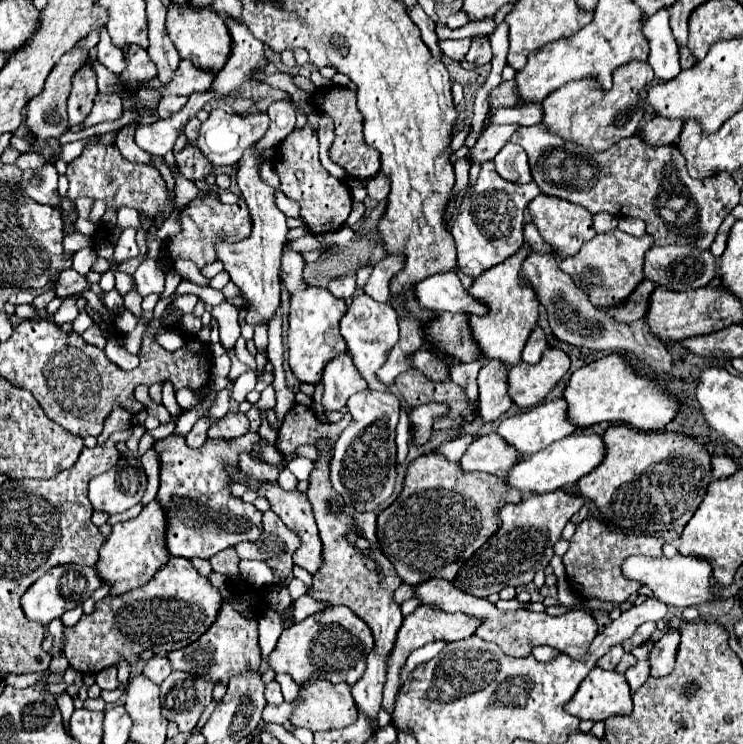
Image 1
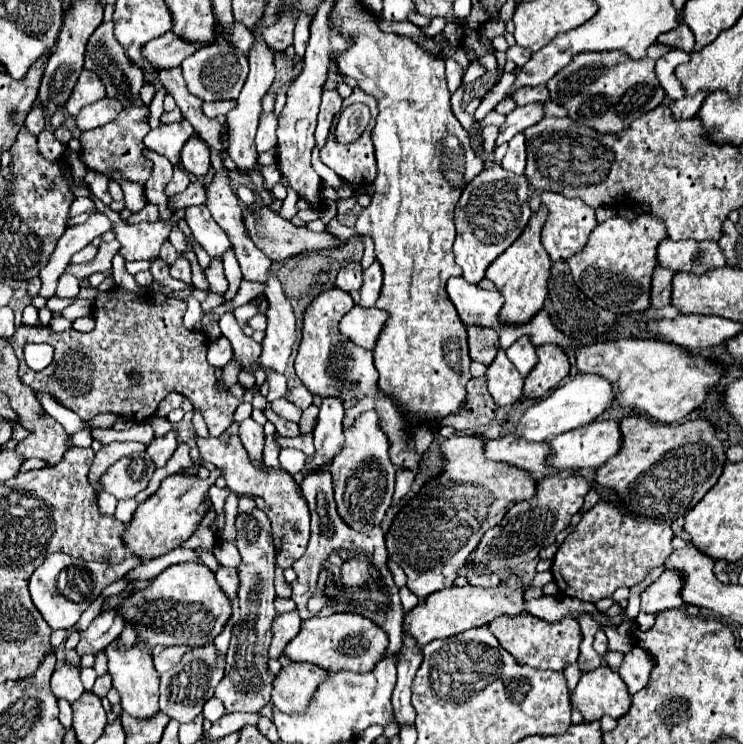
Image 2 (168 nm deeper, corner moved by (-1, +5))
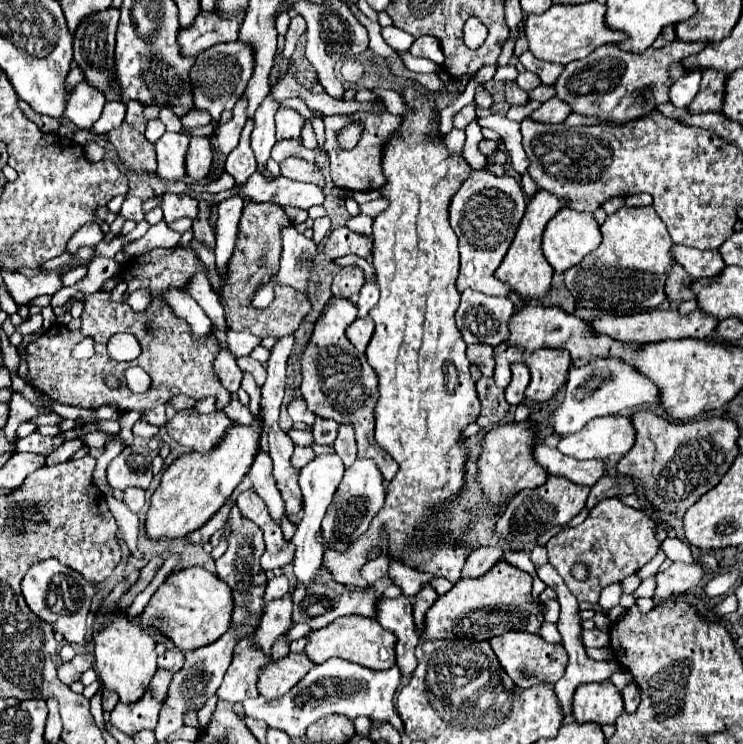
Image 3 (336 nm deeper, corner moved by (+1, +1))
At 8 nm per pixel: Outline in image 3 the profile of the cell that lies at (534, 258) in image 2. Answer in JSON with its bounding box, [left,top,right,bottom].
[495,191,565,301]

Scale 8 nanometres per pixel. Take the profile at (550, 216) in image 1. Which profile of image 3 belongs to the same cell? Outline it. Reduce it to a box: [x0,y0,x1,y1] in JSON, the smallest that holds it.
[543,207,601,273]

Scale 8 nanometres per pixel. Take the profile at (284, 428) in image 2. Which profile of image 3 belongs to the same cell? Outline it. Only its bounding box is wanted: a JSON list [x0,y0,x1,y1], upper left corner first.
[287,429,313,445]

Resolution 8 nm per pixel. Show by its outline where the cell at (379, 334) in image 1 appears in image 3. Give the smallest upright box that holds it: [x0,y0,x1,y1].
[347,317,375,353]

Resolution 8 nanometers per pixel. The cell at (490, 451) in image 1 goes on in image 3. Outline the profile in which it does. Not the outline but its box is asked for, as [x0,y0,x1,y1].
[533,443,605,487]

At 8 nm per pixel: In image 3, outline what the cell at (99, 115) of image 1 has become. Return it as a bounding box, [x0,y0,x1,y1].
[91,101,125,135]

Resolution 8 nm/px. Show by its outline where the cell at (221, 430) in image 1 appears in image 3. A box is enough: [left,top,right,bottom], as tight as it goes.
[247,451,285,519]

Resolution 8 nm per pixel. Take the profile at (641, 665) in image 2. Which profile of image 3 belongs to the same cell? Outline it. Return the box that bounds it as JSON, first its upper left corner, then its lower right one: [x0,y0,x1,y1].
[621,683,641,711]

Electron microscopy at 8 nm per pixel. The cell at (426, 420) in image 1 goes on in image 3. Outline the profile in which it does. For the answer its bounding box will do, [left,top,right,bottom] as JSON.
[301,297,397,483]

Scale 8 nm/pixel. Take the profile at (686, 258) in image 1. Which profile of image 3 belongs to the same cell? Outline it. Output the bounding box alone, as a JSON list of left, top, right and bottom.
[671,245,725,279]

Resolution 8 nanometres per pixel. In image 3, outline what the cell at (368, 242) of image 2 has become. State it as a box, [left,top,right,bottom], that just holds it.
[346,214,373,236]

